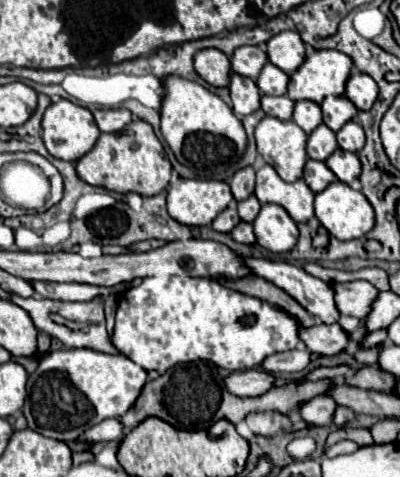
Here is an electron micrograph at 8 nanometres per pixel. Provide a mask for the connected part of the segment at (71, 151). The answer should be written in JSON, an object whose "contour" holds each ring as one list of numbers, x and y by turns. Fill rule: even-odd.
{"contour":[[58,100,58,102,52,102,46,112,44,112,44,118,42,118,42,130,44,130,44,144,48,148,48,152,54,156,54,158,60,158,60,160,70,160,70,162,76,162,78,158,82,158,86,152,92,150,92,146,96,144,98,136,100,136,100,130,94,122,94,116,88,108,84,106,78,106,78,104,72,104,70,100]]}

